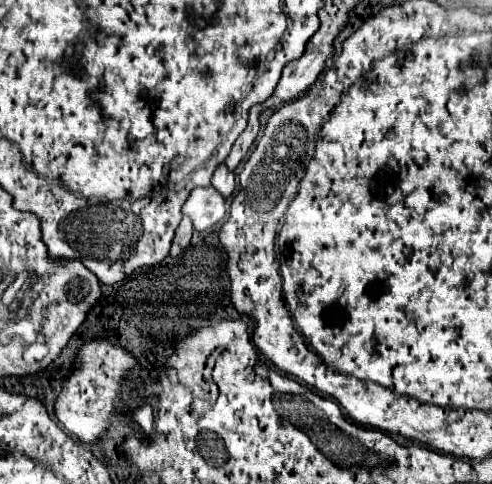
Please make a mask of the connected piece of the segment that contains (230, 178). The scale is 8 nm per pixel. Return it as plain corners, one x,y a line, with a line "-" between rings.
220,165
216,171
214,171
214,177
212,177
212,187
222,193
222,197
230,197
236,189
236,181
234,181
234,173
230,173
226,169
226,165

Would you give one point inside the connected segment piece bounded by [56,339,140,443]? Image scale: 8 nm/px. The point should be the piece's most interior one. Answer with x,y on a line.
87,400

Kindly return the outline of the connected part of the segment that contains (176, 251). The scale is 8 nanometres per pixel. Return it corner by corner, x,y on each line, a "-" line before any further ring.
184,217
182,223
178,225
176,229
176,237
172,241
172,249
170,249
170,257
178,257
188,245
190,245
190,239
192,239
192,225
190,225
190,219

